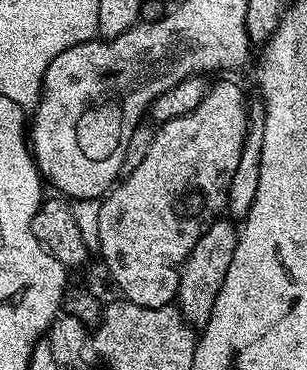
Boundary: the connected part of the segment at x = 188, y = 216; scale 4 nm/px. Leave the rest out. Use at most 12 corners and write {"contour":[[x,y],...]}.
{"contour":[[212,83],[100,199],[124,301],[176,299],[226,209],[249,107]]}

